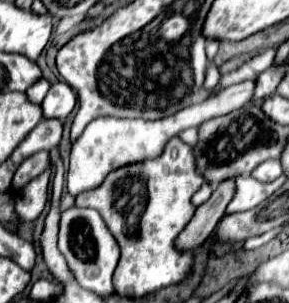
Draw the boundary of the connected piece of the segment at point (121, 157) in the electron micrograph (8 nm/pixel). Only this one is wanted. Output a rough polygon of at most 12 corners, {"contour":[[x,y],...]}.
{"contour":[[255,80],[159,118],[95,118],[71,148],[69,194],[159,156],[169,138],[243,108]]}

